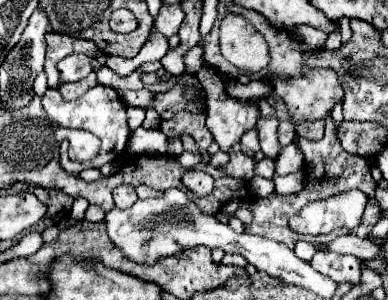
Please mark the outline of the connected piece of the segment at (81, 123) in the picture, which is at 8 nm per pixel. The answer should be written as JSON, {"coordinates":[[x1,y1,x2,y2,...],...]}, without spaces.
{"coordinates":[[98,84,98,86,90,88,86,94,82,94,78,100,74,100,74,102,64,102,64,100,60,98,58,90,48,88,48,90,44,92,44,96,42,96,42,106,44,106,44,110,48,112,48,116,50,116,58,126,62,126,62,128,88,130,88,132,92,132,94,136,98,136,98,138,102,140,98,154,96,154,92,160,88,160,88,162,72,162,72,160,68,158,68,142,62,142,62,146,60,146,60,164,62,164,62,168,64,168,66,172,78,174,80,170,88,168,88,166,84,166,84,164,90,164,92,168,100,168,102,164,114,162,114,160,124,152,124,148,126,148,126,144,128,144,130,128,128,128,128,122,126,122,126,108,124,108,124,104,122,104,122,100,120,100,120,96,118,96,116,90]]}

